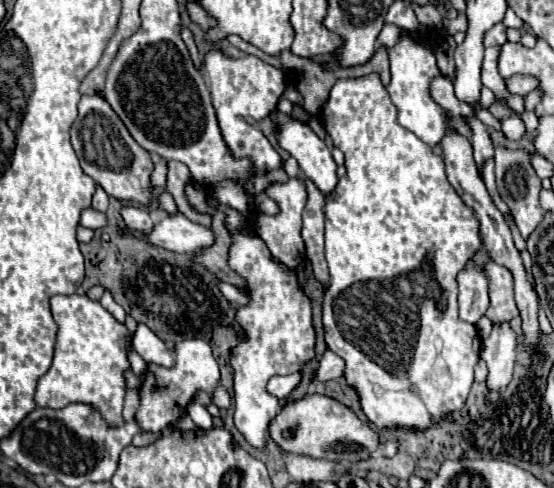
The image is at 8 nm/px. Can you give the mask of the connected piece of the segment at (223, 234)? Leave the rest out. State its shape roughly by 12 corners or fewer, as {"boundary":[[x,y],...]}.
{"boundary":[[214,212],[210,228],[216,234],[212,248],[196,260],[222,282],[248,288],[248,282],[228,266],[232,234],[224,212]]}

